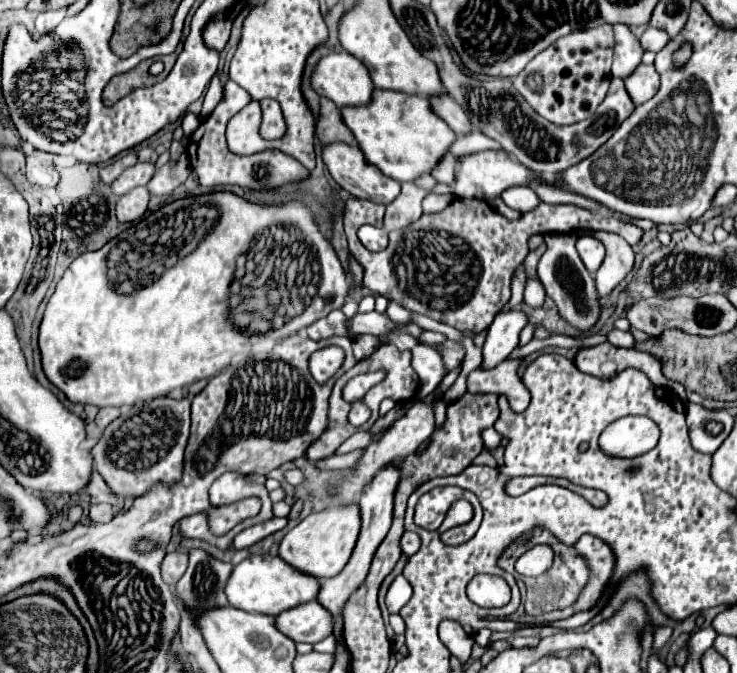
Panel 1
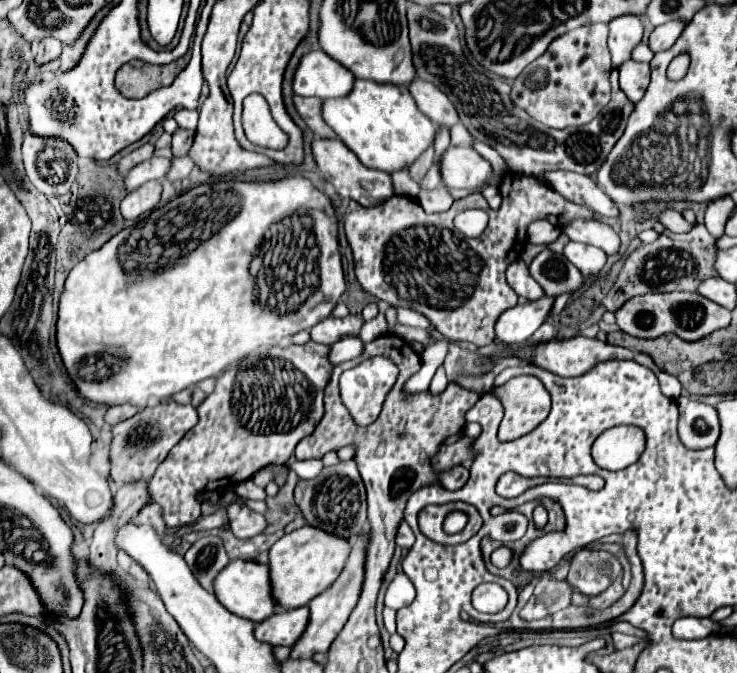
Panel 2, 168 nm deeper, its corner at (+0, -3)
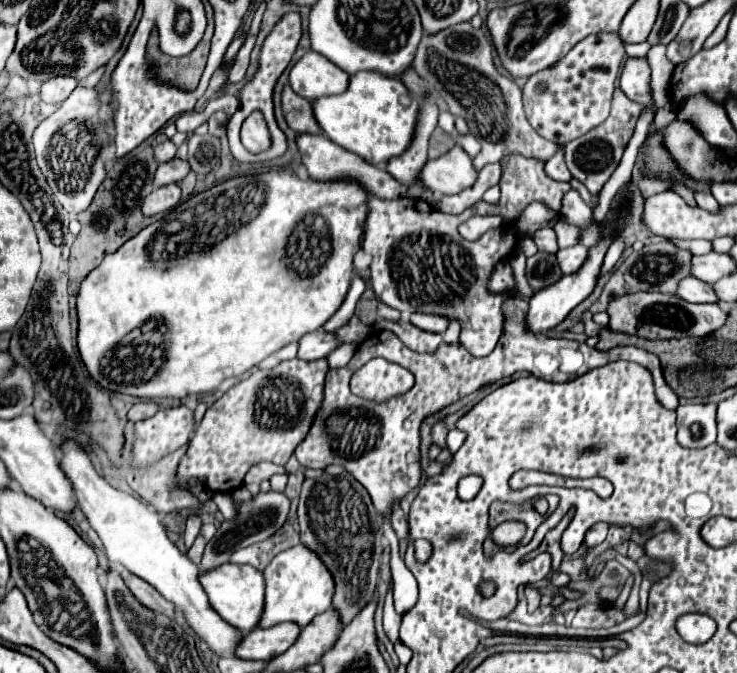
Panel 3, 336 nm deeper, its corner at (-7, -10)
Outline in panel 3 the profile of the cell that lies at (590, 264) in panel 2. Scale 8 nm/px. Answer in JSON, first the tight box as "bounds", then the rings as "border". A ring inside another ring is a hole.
{"bounds":[557,245,587,273],"border":[[[581,245],[557,251],[557,263],[563,273],[575,273],[585,259],[587,259],[587,247],[581,247]]]}

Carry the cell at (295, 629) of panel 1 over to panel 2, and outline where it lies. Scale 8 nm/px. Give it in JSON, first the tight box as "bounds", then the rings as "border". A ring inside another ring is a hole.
{"bounds":[256,606,310,646],"border":[[[308,606],[294,610],[280,610],[256,624],[256,638],[272,646],[294,646],[304,634],[310,620]]]}

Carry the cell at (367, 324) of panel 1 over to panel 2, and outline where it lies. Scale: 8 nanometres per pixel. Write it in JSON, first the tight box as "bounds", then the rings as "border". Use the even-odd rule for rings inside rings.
{"bounds":[310,314,364,344],"border":[[[350,314],[346,318],[326,318],[320,324],[316,324],[310,334],[314,342],[322,344],[334,344],[336,340],[342,340],[344,336],[358,336],[360,328],[364,326],[364,318],[360,314]]]}

